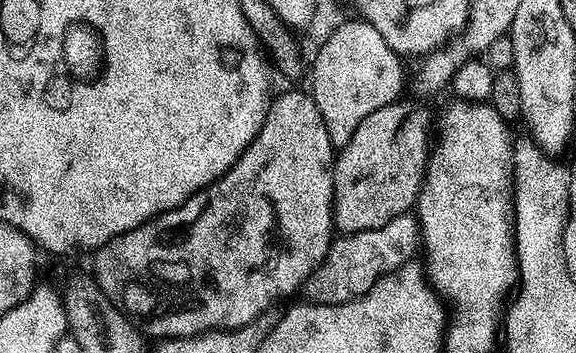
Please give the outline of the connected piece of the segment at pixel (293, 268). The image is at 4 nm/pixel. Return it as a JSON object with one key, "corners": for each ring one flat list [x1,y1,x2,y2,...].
{"corners":[[286,90,282,95,275,97,270,103,270,111,262,125,262,131,255,136,252,144,232,164,227,174,221,174,210,186,196,192,184,204,174,210,164,210,150,218,144,224,108,240,104,245,93,251,94,271,92,277,105,294,113,300,115,306,126,311,127,315,138,318,150,318,153,314,166,314,169,310,178,310,182,302,194,302,190,306,190,326,194,334,205,334,207,330,235,330,241,326,255,322,263,314,273,311,277,302,290,298,298,289,305,287,314,277,314,271,321,266,330,243,336,237,334,224,334,163,336,161,336,148,330,139,330,133,324,122,320,108,316,108,313,93,302,90]]}

